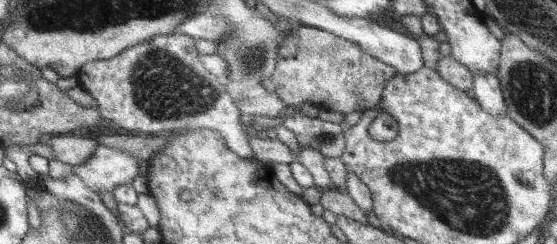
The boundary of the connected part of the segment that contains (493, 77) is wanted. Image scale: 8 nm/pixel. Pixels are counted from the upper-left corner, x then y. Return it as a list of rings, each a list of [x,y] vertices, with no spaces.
[[[497,72],[474,75],[473,91],[474,97],[488,114],[494,115],[494,118],[507,115],[507,101],[503,95]]]

